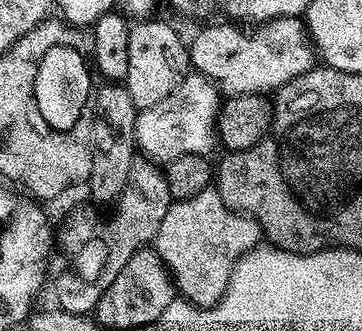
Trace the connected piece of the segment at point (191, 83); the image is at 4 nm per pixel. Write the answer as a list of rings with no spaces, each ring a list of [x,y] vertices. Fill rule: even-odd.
[[[188,72],[187,78],[161,103],[148,109],[138,110],[135,118],[135,139],[140,150],[143,149],[148,158],[156,163],[166,163],[177,159],[177,155],[190,153],[210,154],[210,149],[217,145],[217,122],[221,110],[221,90],[214,81],[203,76],[202,73]]]

